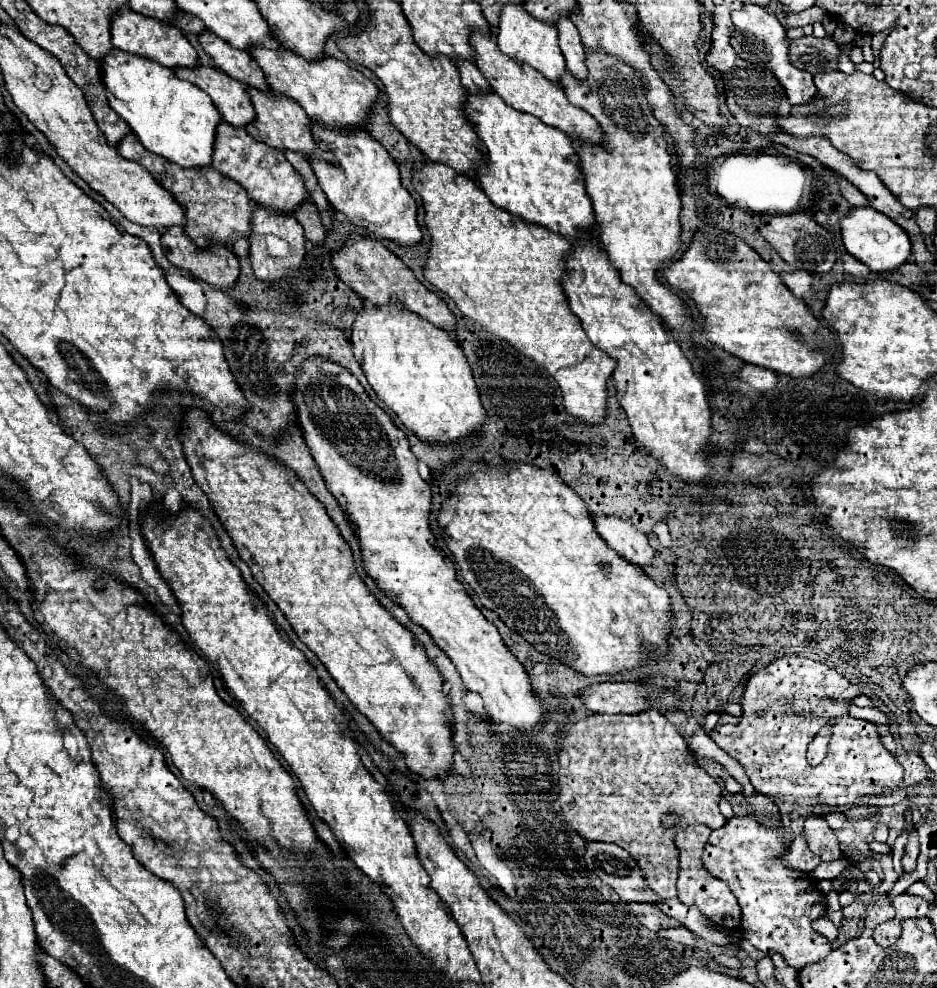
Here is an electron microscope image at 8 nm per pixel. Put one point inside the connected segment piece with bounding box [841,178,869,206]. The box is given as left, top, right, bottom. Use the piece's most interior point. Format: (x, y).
(854, 197)

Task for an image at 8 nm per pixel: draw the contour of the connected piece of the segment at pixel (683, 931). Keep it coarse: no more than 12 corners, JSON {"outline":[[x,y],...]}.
{"outline":[[669,928],[659,932],[661,938],[697,946],[695,934],[685,928]]}

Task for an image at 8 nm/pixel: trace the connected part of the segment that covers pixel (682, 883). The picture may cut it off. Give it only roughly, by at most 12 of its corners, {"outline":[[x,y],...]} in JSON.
{"outline":[[709,828],[677,832],[677,898],[715,924],[739,928],[727,882],[701,862]]}

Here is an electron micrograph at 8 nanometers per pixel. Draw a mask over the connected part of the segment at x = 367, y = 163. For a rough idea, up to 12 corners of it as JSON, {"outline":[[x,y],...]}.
{"outline":[[313,122],[331,206],[367,234],[419,244],[417,204],[369,132]]}

